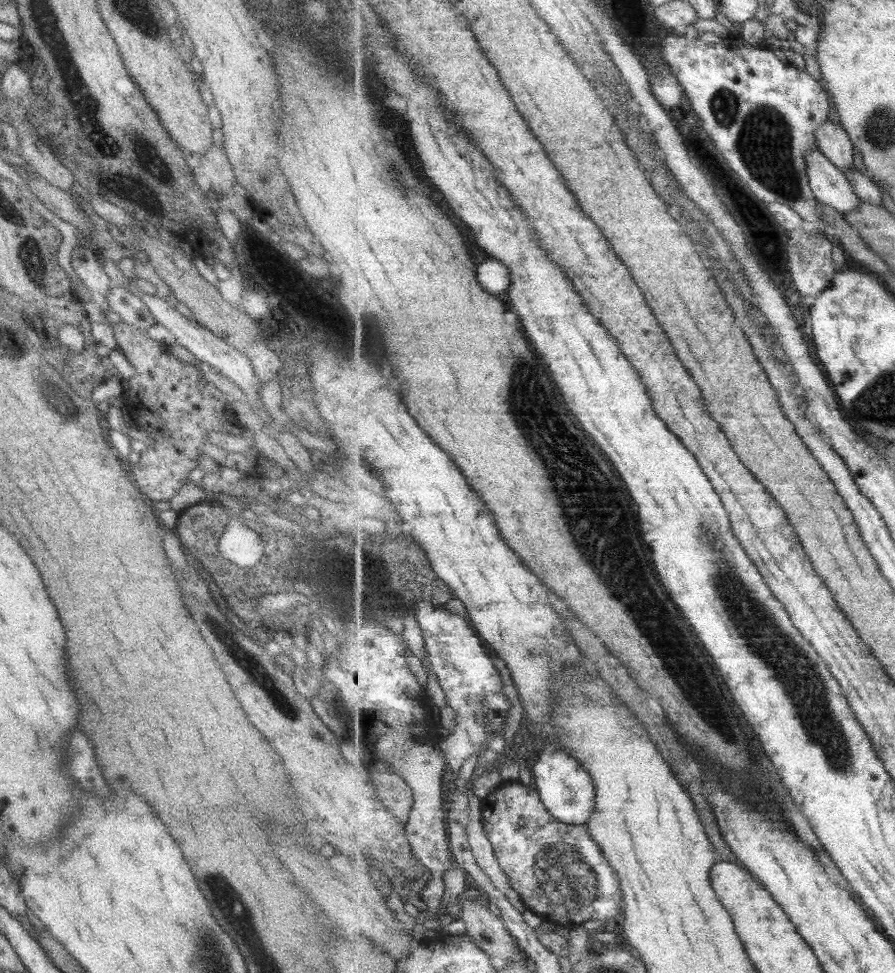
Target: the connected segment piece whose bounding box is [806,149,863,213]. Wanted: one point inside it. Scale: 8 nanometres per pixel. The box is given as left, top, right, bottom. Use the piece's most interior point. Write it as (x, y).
(831, 186)

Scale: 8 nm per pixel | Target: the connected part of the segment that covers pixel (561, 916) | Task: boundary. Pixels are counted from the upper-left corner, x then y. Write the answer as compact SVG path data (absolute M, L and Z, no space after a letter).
M508 782L499 787L497 792L489 794L482 798L482 823L487 838L492 842L495 858L500 862L501 869L509 876L509 881L513 885L513 889L521 895L523 903L539 915L545 922L549 922L559 927L568 926L570 928L582 925L587 921L605 921L611 922L615 916L619 914L622 903L624 902L623 891L621 891L622 883L619 881L617 870L609 862L608 857L604 855L604 851L592 837L591 831L587 825L572 825L561 822L557 817L553 816L541 800L540 792L536 789L536 785L525 785L521 782Z

